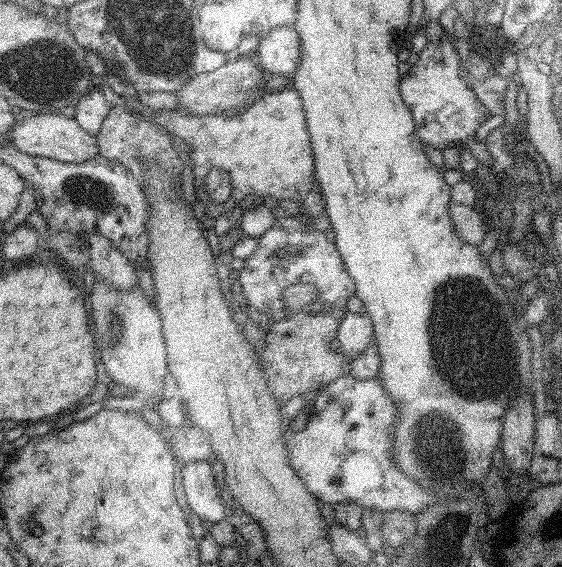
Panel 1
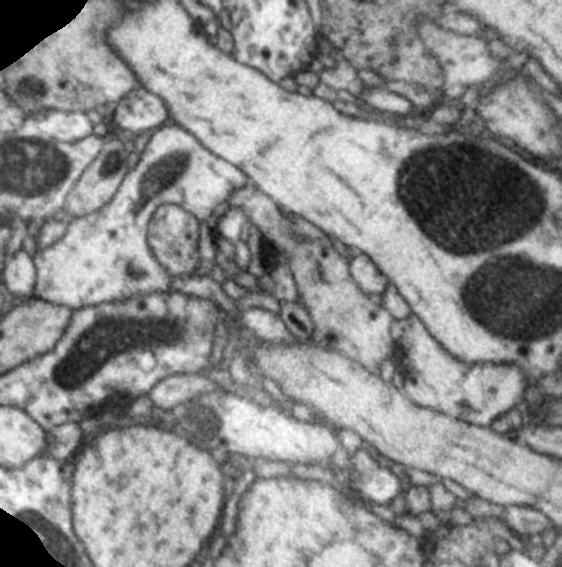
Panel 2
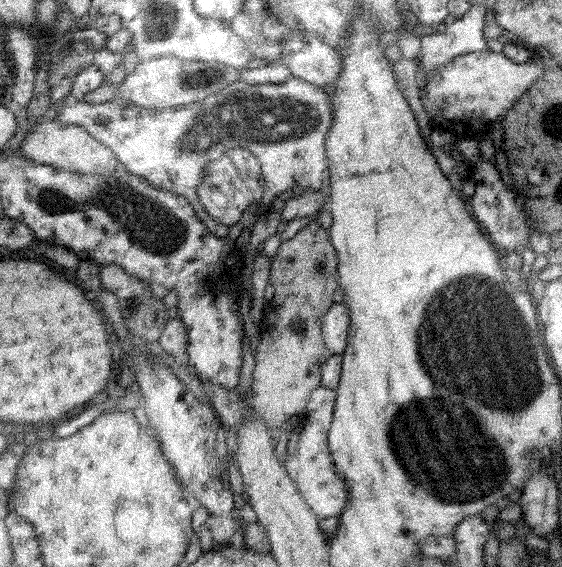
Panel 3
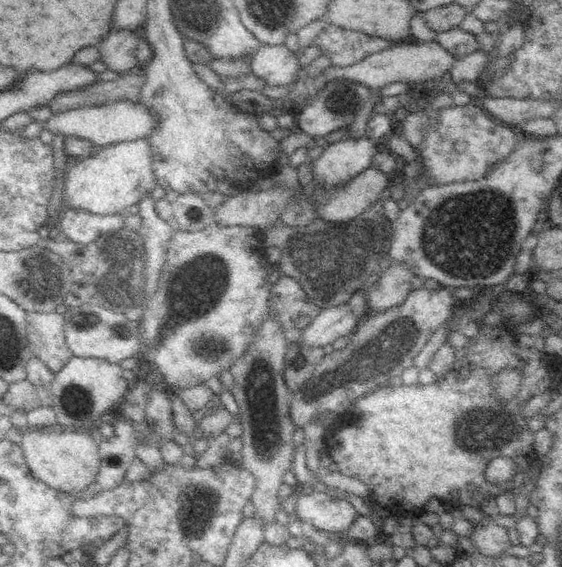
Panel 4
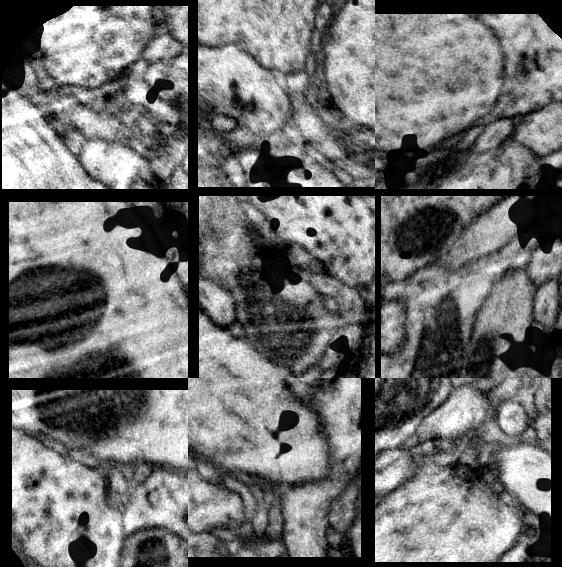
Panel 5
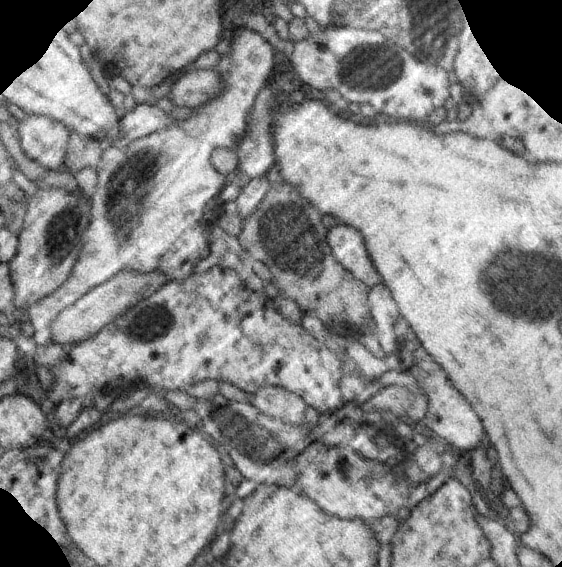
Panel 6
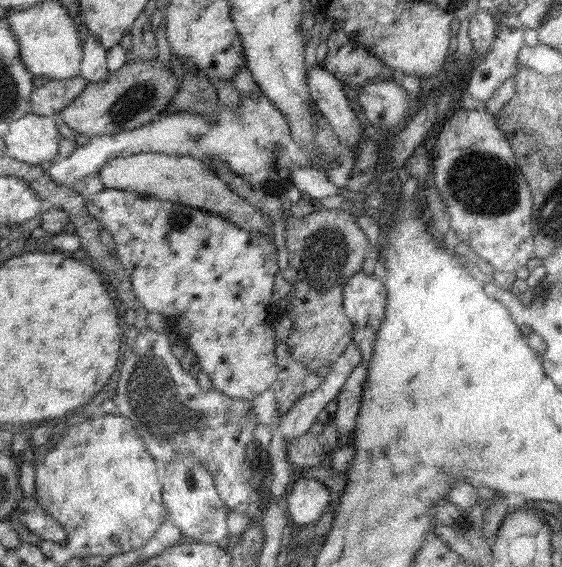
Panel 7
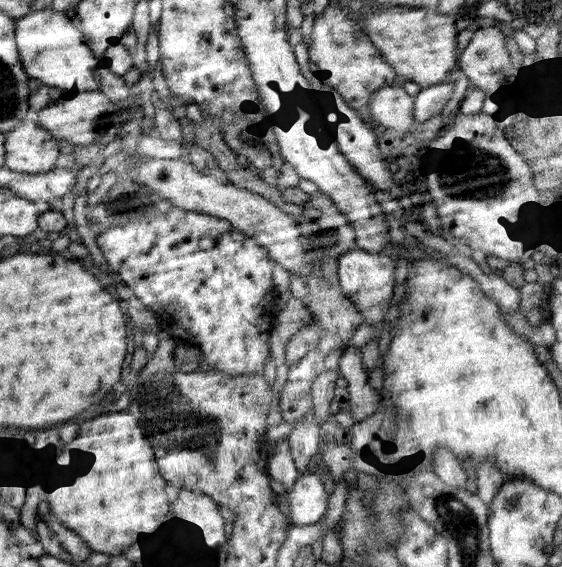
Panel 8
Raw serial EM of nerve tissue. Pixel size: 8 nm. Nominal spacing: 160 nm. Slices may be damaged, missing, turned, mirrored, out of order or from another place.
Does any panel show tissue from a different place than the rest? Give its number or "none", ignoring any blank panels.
4

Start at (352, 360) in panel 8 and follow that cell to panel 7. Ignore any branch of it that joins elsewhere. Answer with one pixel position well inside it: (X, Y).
(350, 400)

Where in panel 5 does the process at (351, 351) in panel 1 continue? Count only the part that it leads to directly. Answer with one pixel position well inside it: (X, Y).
(215, 303)

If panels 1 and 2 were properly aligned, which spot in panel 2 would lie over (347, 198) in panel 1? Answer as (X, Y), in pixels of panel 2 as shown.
(269, 168)

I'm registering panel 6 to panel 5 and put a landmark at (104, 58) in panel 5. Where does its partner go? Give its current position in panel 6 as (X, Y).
(442, 516)

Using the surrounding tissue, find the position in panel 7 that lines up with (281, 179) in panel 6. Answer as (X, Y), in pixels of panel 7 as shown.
(356, 218)

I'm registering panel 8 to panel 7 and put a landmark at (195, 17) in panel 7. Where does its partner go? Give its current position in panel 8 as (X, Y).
(193, 24)

